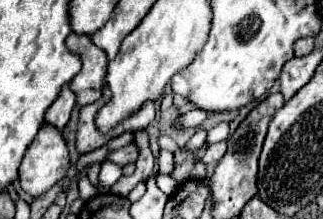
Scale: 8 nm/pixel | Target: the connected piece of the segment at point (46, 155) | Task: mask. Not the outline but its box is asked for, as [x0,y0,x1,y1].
[20,126,68,198]

